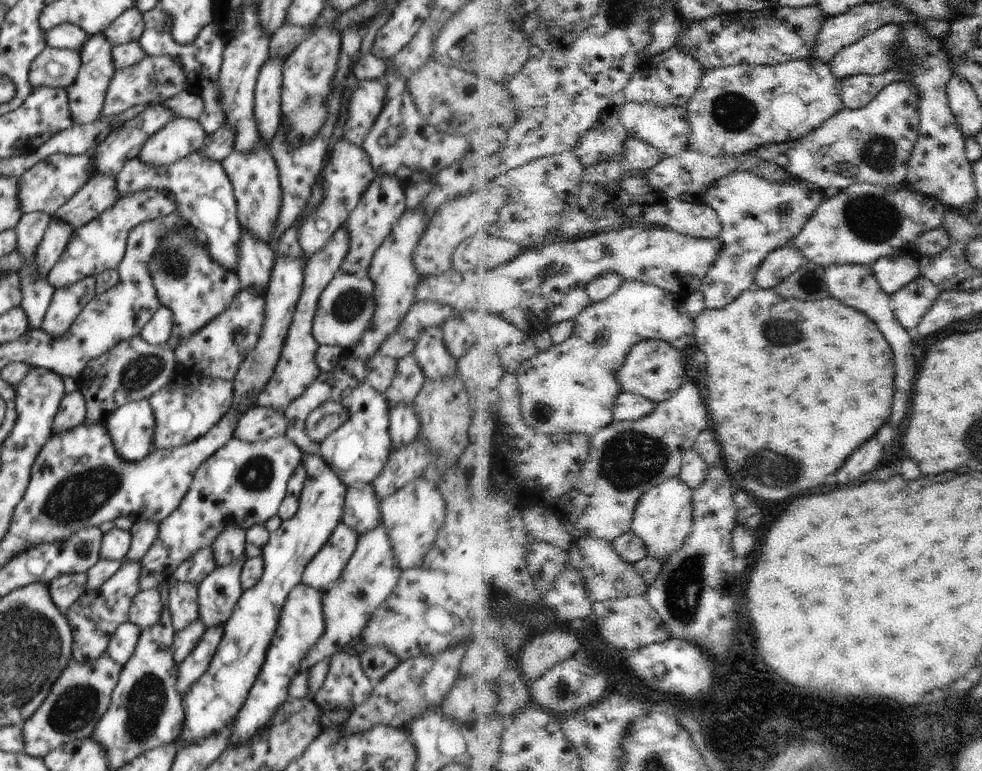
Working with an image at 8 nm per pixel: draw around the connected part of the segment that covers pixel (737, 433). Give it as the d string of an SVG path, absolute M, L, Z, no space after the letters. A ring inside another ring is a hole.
M753 288L744 292L736 302L722 310L710 310L706 307L696 316L696 346L700 346L704 353L710 356L710 362L708 362L708 372L712 376L710 408L714 408L714 416L718 422L716 432L724 436L720 438L724 464L731 472L738 490L746 491L755 498L762 496L766 500L782 502L782 500L794 498L796 494L820 488L830 474L836 474L846 464L846 460L854 454L854 450L862 448L868 440L872 440L882 430L884 424L888 424L888 420L892 418L894 396L896 396L896 354L892 344L880 332L878 324L872 322L870 326L870 316L860 312L861 310L856 310L854 307L844 308L844 302L836 297L808 302L796 297L784 298L777 288Z

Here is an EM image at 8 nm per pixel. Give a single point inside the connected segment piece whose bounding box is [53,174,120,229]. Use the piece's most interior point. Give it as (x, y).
(99, 193)

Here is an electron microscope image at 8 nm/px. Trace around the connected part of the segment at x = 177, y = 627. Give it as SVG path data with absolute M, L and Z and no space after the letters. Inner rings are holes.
M174 581L169 590L166 605L174 632L184 630L188 624L198 618L198 586Z

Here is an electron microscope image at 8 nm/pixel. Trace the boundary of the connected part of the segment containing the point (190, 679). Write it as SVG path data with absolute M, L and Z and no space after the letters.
M223 626L207 628L206 634L198 642L198 646L192 651L192 654L178 665L176 690L180 692L182 698L190 690L190 686L196 684L198 676L202 676L202 672L206 672L214 652L222 640L222 632L224 632Z

